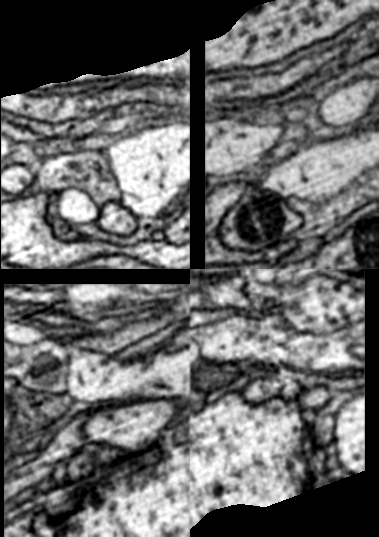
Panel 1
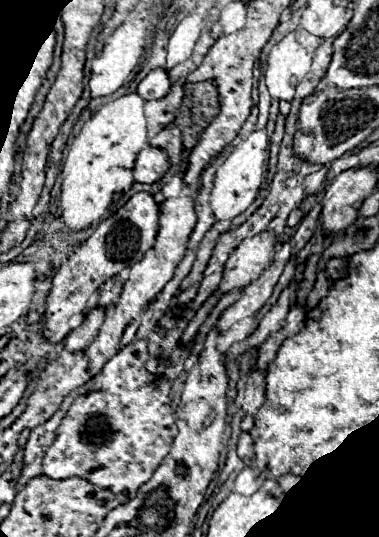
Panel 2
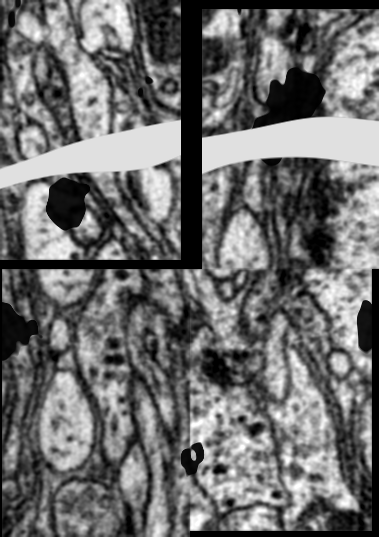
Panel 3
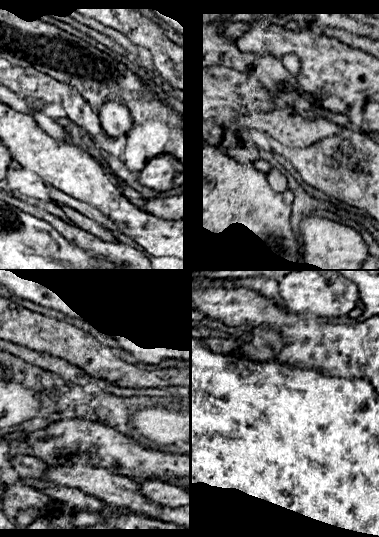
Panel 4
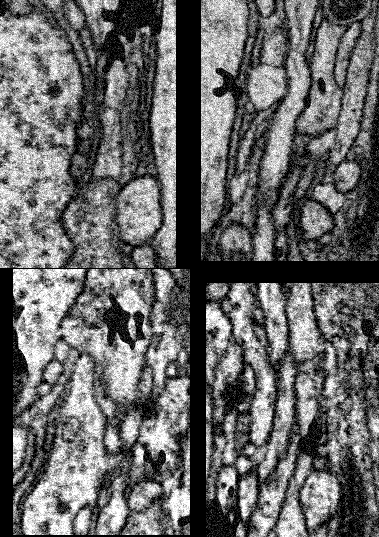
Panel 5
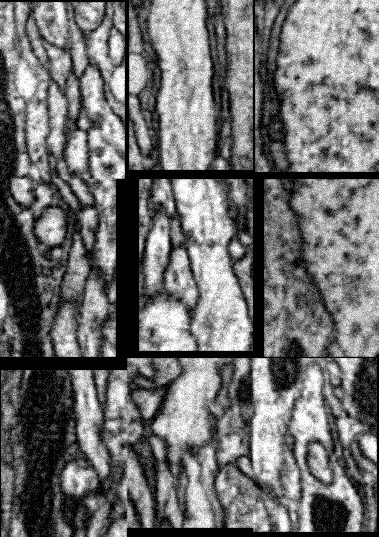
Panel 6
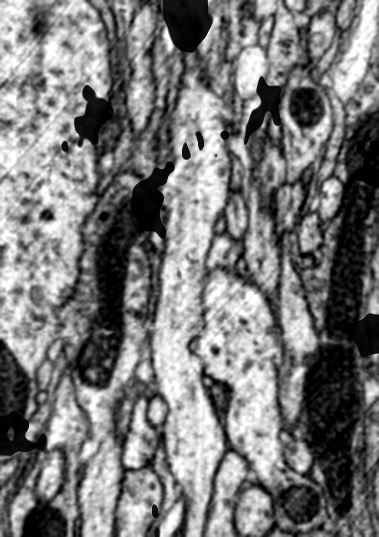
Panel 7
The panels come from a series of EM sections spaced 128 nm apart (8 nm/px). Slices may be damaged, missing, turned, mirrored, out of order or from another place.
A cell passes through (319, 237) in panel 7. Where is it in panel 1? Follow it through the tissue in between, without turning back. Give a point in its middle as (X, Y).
(114, 217)

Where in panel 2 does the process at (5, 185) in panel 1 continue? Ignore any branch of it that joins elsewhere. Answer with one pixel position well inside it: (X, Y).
(154, 86)

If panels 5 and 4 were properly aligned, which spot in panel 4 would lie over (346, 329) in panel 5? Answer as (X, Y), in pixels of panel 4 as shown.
(73, 400)

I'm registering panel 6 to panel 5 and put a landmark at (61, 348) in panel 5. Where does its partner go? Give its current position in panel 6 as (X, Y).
(341, 352)

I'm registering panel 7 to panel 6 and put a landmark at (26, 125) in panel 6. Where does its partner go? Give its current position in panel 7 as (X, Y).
(343, 123)

